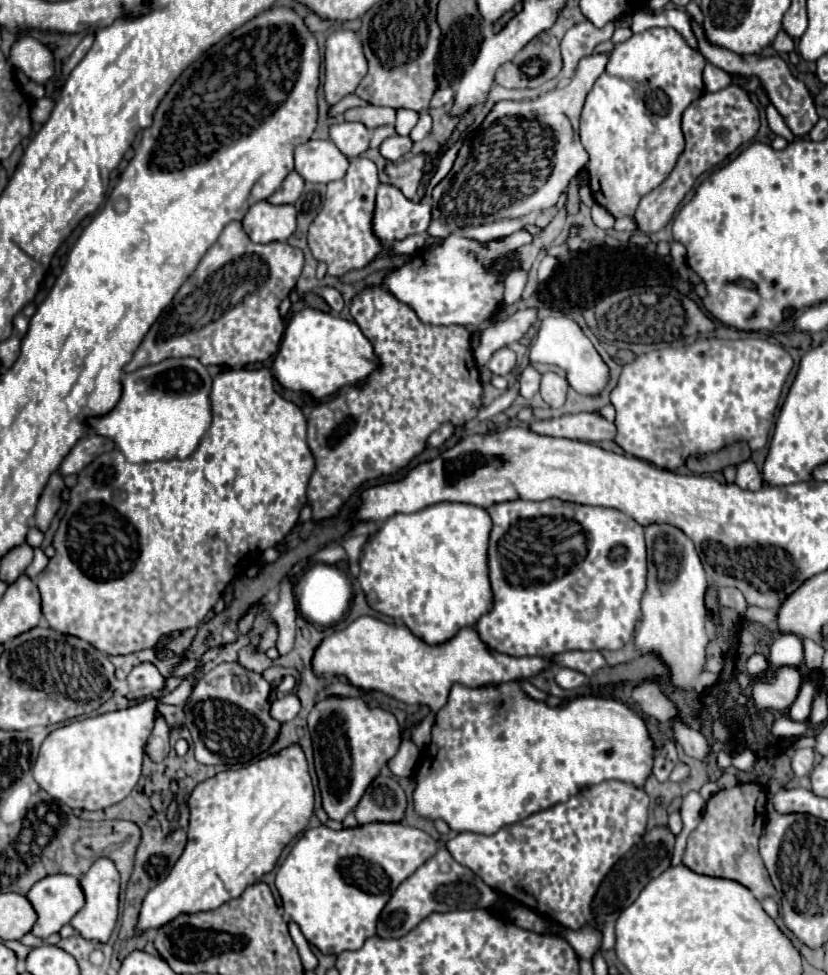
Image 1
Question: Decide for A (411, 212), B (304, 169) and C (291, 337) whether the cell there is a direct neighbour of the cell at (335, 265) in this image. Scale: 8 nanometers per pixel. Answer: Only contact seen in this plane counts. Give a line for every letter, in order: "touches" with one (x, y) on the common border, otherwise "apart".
A: touches (372, 218)
B: touches (343, 176)
C: apart

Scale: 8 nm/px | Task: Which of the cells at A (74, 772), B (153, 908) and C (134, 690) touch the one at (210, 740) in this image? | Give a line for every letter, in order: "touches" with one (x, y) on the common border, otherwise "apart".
A: touches (188, 698)
B: touches (249, 762)
C: apart

